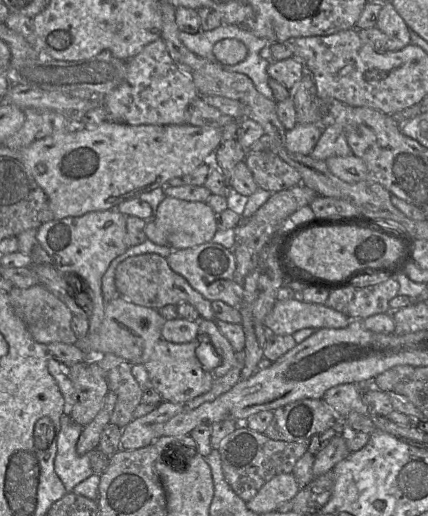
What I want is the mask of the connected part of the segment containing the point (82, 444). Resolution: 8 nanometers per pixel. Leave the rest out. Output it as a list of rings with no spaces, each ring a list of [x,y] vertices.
[[[109,390],[100,412],[87,426],[83,427],[76,444],[76,451],[79,455],[87,454],[97,448],[102,431],[110,423],[116,401],[116,394]]]

